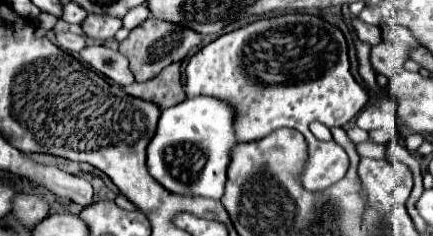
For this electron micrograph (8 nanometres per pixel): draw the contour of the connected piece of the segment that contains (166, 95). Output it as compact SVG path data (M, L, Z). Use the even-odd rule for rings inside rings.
M179 64L167 66L159 76L155 76L149 82L143 82L143 84L133 82L133 84L125 86L123 90L129 96L135 96L135 98L157 104L161 110L169 108L169 106L175 106L175 104L185 100L185 92L183 92L183 86L181 86Z

